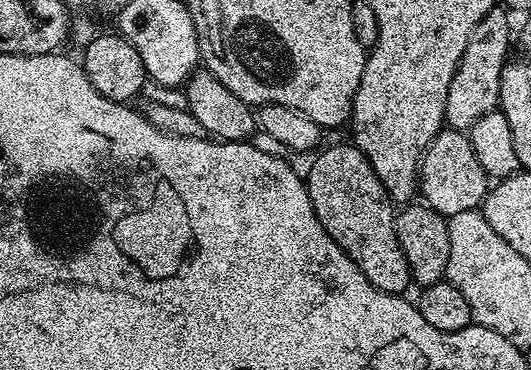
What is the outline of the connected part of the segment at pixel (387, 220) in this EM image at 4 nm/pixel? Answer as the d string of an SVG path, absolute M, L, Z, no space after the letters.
M354 143L328 145L319 155L311 170L305 173L305 180L313 211L317 211L317 219L321 219L321 227L325 227L341 251L357 263L373 287L386 293L406 294L407 285L410 286L412 280L401 243L397 243L396 210L369 159Z

